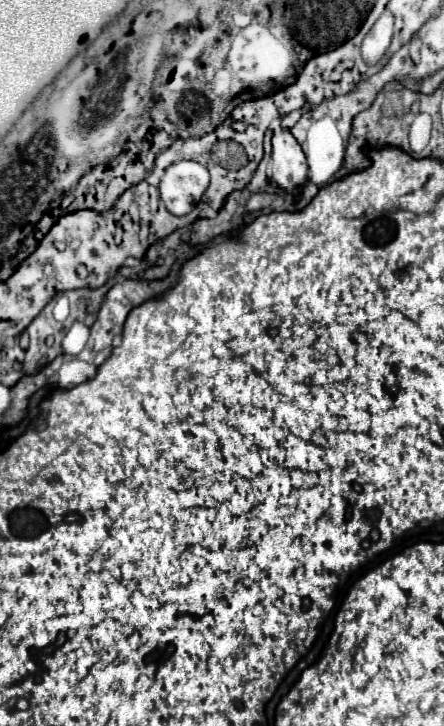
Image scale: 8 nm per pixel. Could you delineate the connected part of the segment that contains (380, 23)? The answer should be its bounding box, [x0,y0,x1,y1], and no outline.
[362,13,394,65]

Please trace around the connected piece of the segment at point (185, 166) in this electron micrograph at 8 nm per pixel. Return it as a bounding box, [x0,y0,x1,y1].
[160,161,210,215]

